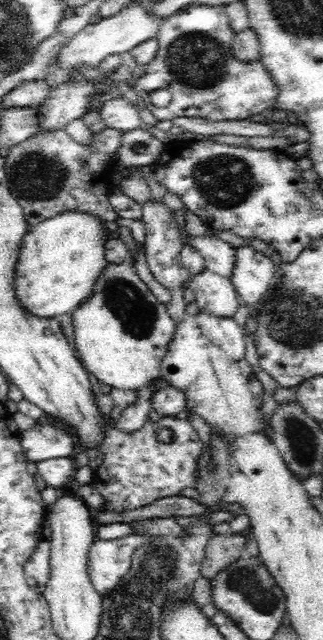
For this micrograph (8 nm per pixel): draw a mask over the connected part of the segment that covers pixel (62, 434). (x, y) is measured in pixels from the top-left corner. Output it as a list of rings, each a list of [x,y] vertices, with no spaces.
[[[45,418],[36,422],[31,431],[22,432],[20,444],[27,462],[37,464],[43,460],[71,456],[73,448],[78,444],[77,438],[54,426],[57,426],[57,422]]]

